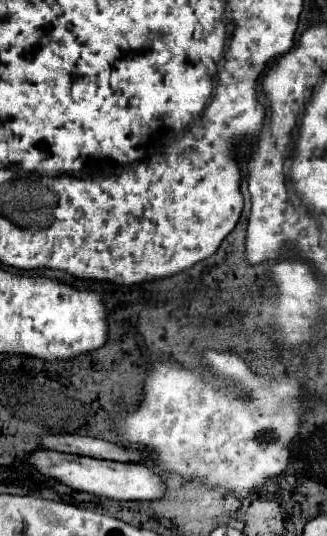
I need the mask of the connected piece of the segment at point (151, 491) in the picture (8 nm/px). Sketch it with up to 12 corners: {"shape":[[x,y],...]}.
{"shape":[[31,452],[29,464],[75,490],[159,500],[165,480],[145,464]]}

